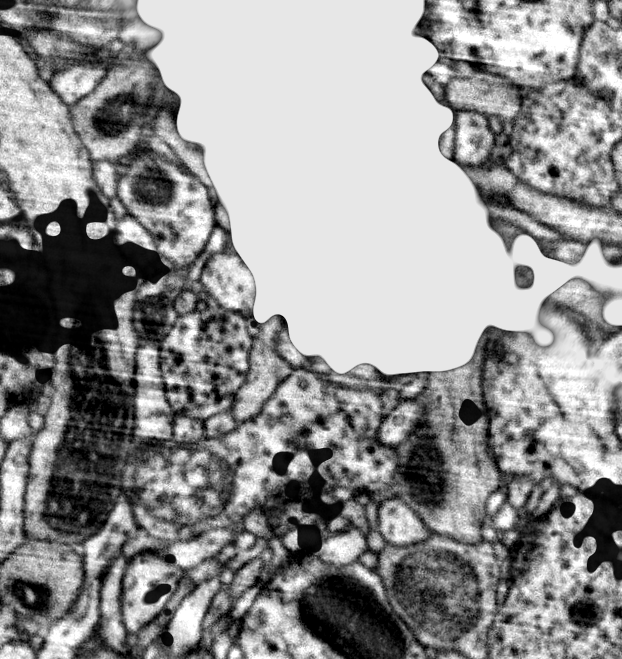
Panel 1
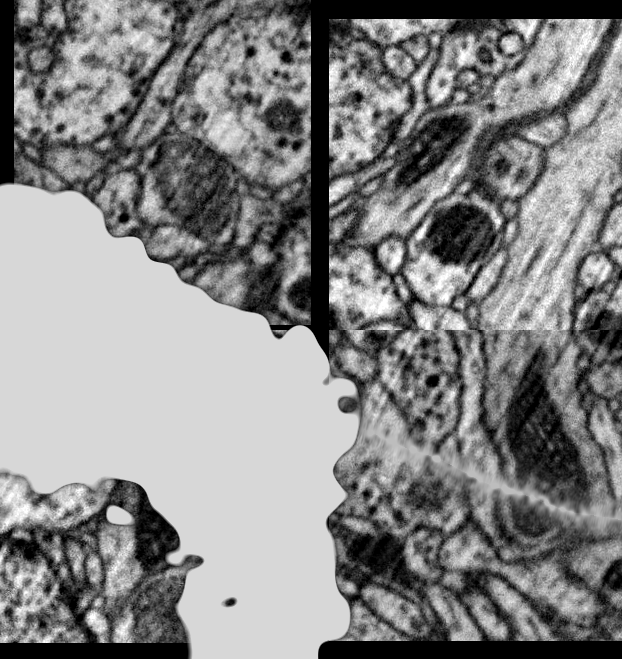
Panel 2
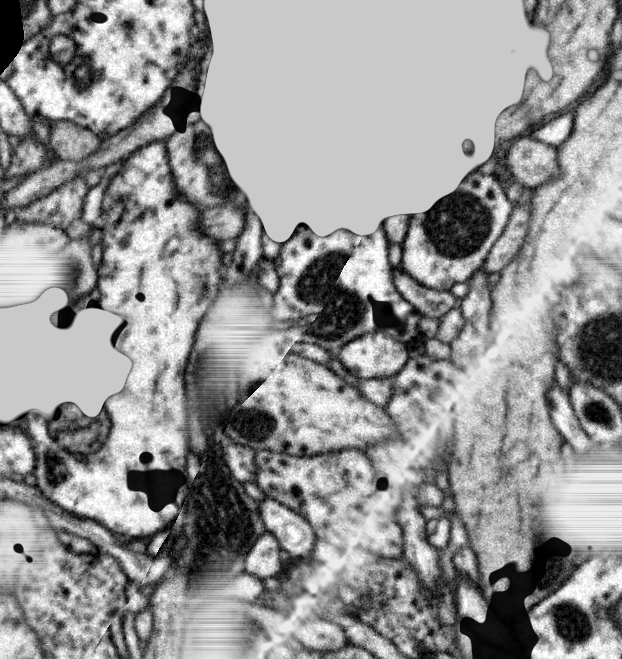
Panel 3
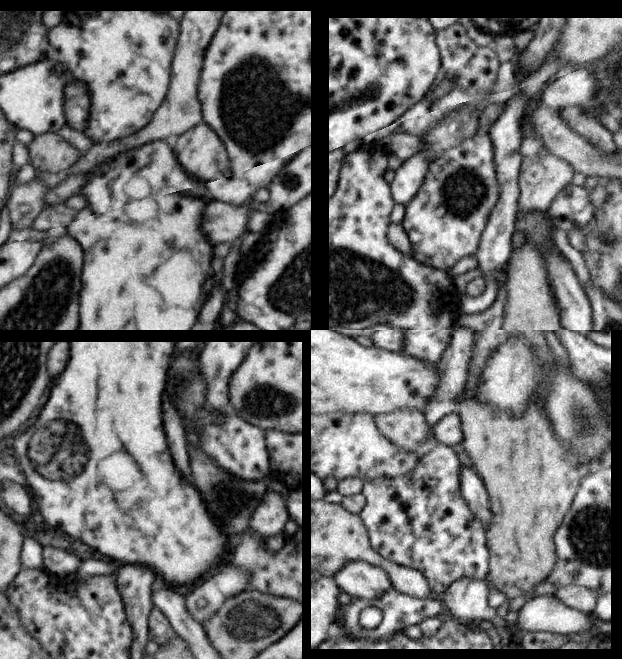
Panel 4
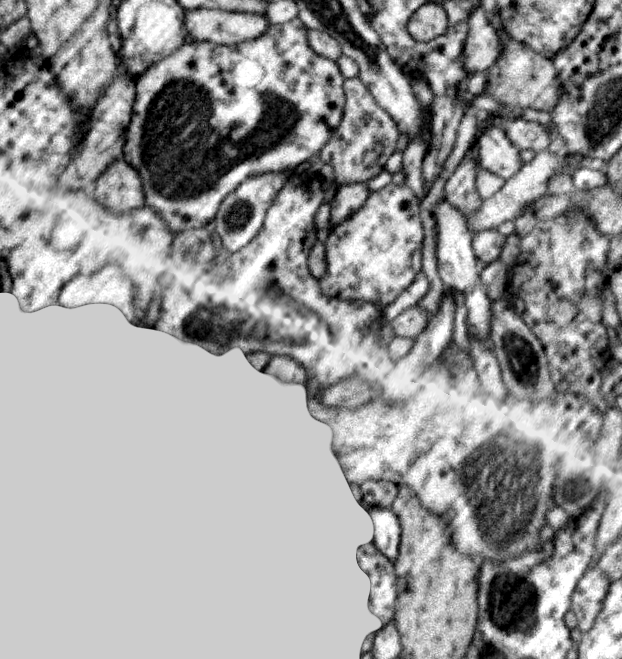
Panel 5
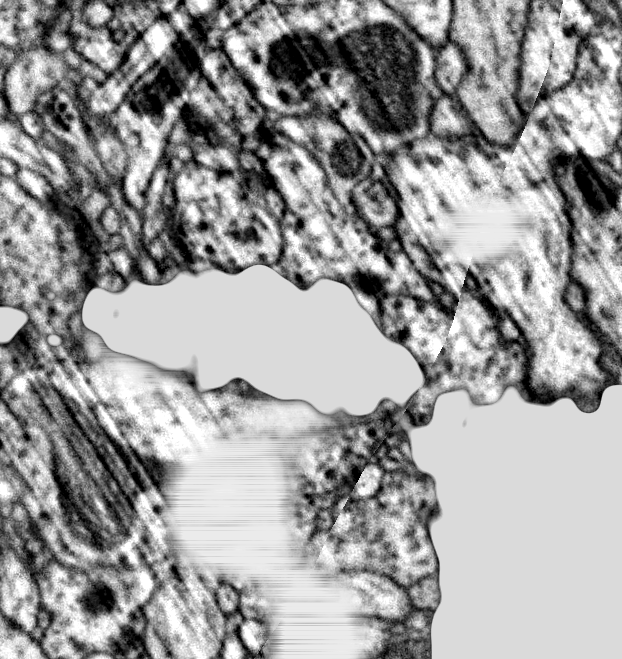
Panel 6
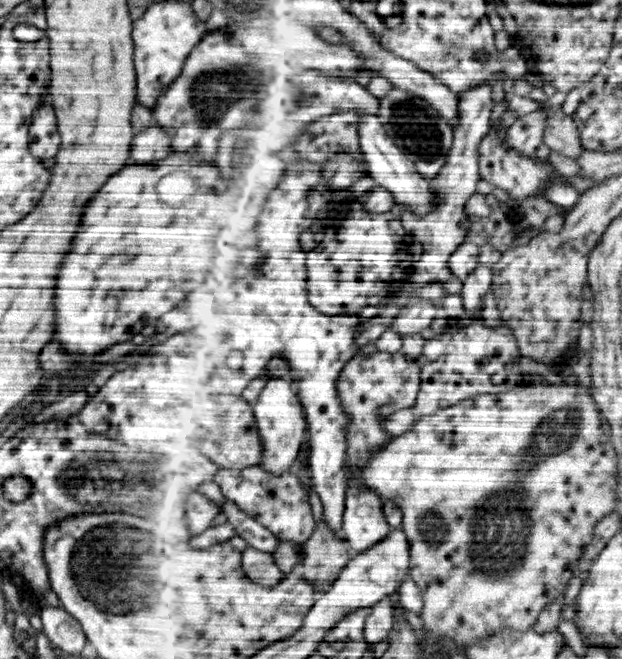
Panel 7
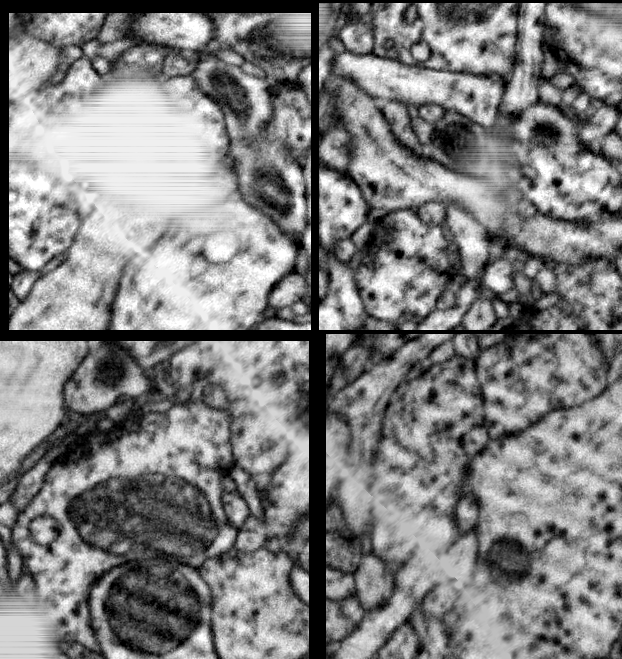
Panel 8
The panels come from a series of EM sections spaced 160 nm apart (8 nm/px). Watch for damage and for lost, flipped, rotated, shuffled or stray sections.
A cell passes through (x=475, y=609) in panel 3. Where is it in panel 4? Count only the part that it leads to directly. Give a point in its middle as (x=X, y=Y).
(x=472, y=491)

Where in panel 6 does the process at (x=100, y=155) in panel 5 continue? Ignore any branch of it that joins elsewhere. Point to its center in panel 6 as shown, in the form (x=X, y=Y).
(x=452, y=65)

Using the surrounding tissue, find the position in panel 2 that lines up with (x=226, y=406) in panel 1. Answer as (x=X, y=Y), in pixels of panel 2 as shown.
(x=405, y=426)

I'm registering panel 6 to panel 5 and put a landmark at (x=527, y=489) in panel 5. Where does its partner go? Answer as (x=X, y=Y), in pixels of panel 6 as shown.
(x=65, y=485)

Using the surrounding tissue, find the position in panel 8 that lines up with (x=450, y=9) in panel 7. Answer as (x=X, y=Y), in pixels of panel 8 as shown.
(x=493, y=21)

